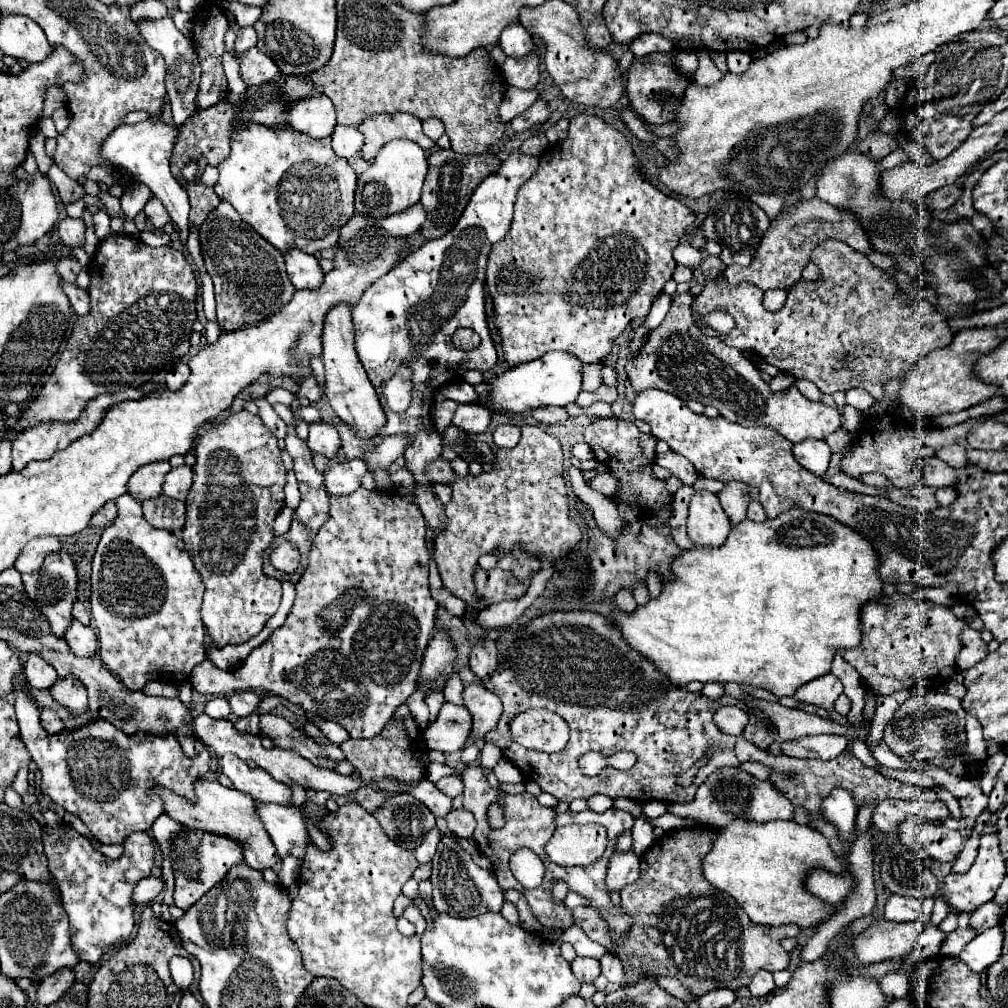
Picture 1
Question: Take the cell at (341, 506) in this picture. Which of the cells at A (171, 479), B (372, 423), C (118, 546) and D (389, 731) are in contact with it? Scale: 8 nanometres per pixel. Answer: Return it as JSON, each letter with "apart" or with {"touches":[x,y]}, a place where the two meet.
{"A":"apart","B":"apart","C":{"touches":[194,667]},"D":{"touches":[382,728]}}

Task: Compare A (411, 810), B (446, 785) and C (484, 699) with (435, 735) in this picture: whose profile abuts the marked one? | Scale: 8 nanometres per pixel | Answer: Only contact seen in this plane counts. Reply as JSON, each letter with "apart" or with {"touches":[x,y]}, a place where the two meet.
{"A":"apart","B":"apart","C":{"touches":[471,720]}}

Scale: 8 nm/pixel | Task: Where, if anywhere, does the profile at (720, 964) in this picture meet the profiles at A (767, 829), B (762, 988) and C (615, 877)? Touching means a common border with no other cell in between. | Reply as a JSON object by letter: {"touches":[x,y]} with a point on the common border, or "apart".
{"A":{"touches":[733,897]},"B":{"touches":[756,972]},"C":{"touches":[638,876]}}

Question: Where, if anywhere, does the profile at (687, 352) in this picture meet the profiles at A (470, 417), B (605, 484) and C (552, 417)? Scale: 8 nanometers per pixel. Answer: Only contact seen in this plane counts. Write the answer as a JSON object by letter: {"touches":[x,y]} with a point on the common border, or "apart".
{"A":"apart","B":"apart","C":"apart"}

